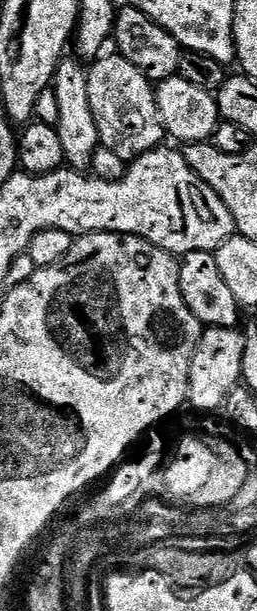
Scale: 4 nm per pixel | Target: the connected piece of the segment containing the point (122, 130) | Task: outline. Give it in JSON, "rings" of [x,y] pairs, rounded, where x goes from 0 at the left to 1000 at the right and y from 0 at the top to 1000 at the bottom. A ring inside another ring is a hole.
{"rings":[[[381,92],[339,113],[339,155],[354,155],[354,182],[385,208],[393,236],[490,260],[553,257],[615,242],[638,232],[626,229],[650,224],[623,182],[611,180],[599,134],[572,131],[541,110],[525,110],[486,93],[409,92]]]}

